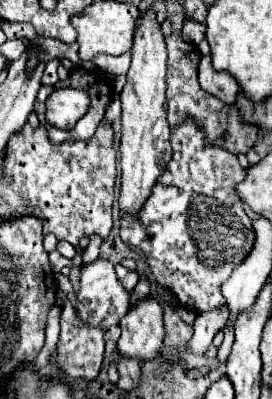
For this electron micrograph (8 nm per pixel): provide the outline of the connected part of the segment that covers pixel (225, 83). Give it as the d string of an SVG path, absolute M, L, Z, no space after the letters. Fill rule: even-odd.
M203 55L201 61L199 61L199 83L207 93L219 97L227 105L235 103L235 97L239 93L237 81L225 71L215 71L211 67L211 57L209 55Z

